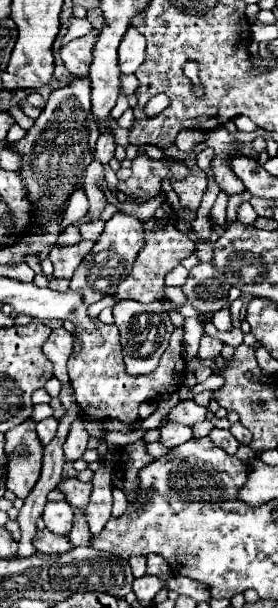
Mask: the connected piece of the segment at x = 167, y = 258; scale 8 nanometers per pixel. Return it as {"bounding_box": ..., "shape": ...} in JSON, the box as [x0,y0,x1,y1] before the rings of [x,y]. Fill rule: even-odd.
{"bounding_box":[88,220,195,318],"shape":[[[149,220],[143,224],[145,232],[145,240],[147,246],[141,250],[141,254],[137,256],[137,262],[133,264],[133,272],[119,284],[117,292],[113,296],[105,296],[100,301],[91,304],[88,307],[90,318],[98,318],[100,312],[107,307],[113,307],[121,300],[137,300],[137,302],[155,302],[155,300],[165,300],[165,274],[171,272],[175,266],[181,264],[183,258],[191,256],[195,252],[195,242],[189,240],[185,234],[181,234],[175,226],[165,226],[159,228],[155,220]]]}

